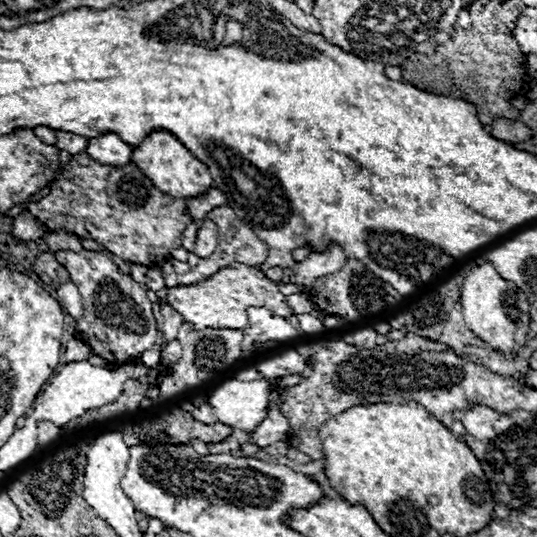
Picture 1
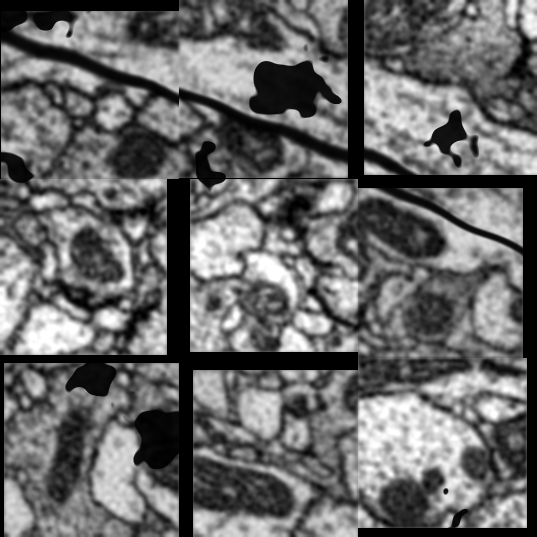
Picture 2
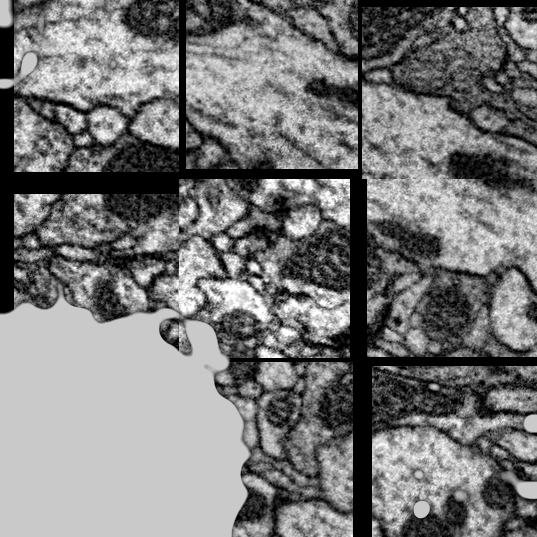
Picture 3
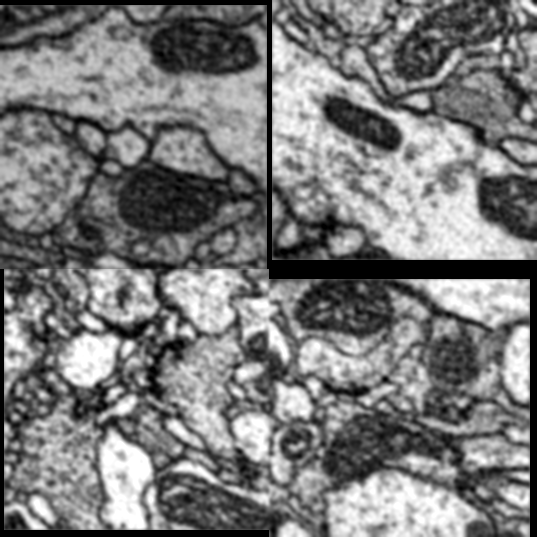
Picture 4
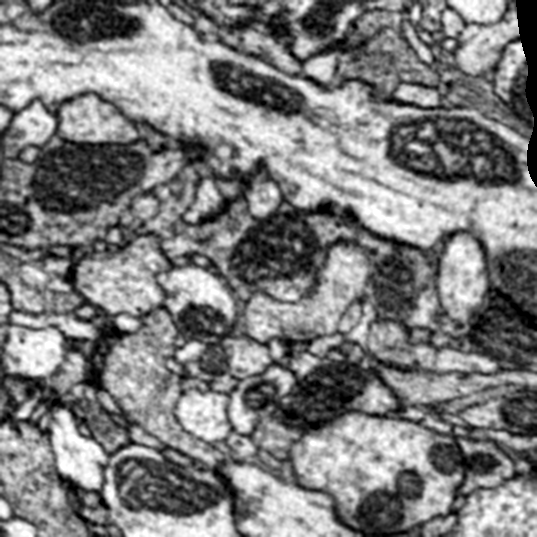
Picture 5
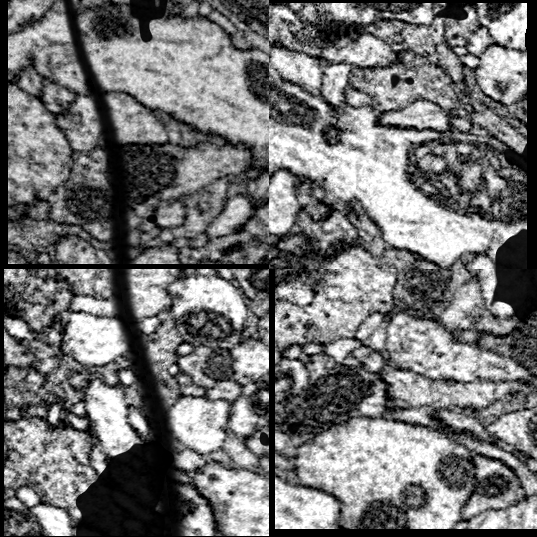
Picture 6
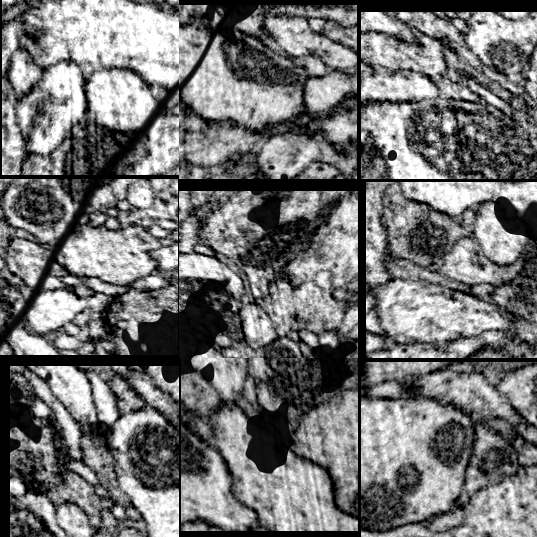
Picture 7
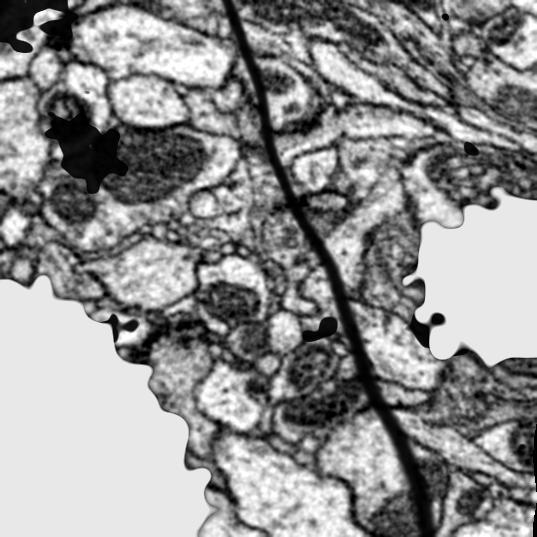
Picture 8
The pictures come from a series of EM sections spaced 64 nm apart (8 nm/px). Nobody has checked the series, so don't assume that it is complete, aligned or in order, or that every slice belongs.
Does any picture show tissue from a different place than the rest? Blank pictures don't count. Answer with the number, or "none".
none

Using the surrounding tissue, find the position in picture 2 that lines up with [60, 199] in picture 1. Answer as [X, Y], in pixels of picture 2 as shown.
[66, 173]

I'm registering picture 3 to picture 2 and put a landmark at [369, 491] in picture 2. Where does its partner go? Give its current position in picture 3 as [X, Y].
[396, 525]

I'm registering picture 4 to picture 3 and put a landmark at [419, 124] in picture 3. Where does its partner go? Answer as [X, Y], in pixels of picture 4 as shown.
[458, 150]

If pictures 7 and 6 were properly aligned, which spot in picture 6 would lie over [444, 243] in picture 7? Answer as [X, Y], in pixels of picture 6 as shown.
[447, 278]

